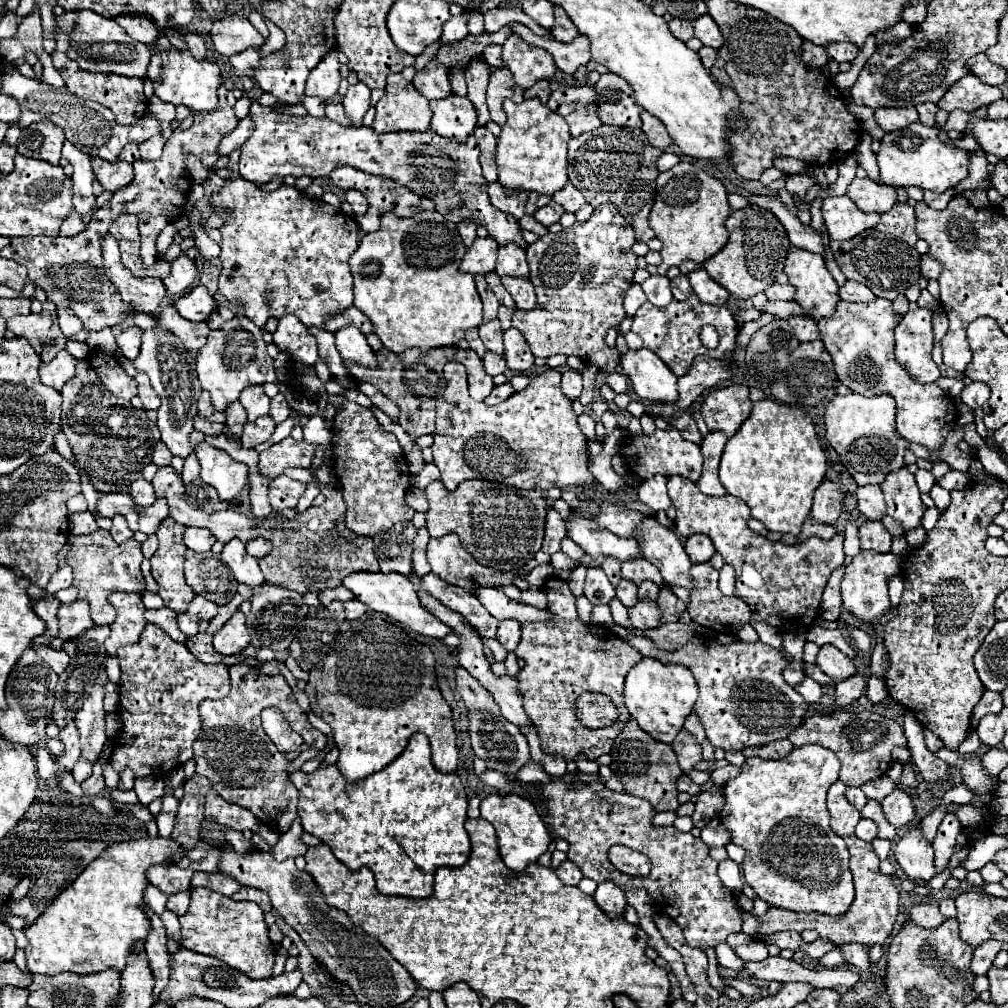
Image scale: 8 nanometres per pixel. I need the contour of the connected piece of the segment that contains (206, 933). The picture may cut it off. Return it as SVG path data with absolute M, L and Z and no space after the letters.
M191 889L191 903L189 909L183 917L179 917L181 925L181 947L201 953L201 955L211 955L227 963L231 969L245 973L249 979L267 979L273 973L273 961L275 961L275 949L273 943L267 935L267 923L263 921L263 911L251 903L251 901L233 901L213 889Z

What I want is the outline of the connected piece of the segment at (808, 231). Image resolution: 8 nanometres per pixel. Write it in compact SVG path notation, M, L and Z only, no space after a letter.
M753 195L753 197L749 197L749 203L771 211L783 223L791 245L795 245L799 249L807 249L811 253L825 255L823 245L821 245L821 237L811 227L805 227L797 219L797 215L791 213L783 201L779 201L779 197L775 197L775 195Z

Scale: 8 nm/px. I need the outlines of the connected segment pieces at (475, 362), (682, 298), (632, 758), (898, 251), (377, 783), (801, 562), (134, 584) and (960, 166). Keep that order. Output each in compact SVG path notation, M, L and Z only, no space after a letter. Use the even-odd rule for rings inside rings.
M381 347L379 351L375 351L377 355L377 369L369 369L363 367L359 363L347 363L343 361L347 375L355 381L355 383L373 383L373 385L389 385L389 399L393 399L399 409L399 425L407 431L407 435L411 435L413 439L433 433L433 419L435 419L435 401L439 395L443 395L443 385L439 385L439 377L443 377L443 365L447 361L459 361L467 367L469 373L469 395L475 401L483 401L491 389L493 389L493 377L489 377L483 371L483 363L481 359L475 355L475 351L471 349L459 349L459 347L437 347L431 351L421 351L421 349L407 349L403 353L391 353L389 349Z
M679 275L671 281L673 287L673 301L667 307L655 307L653 303L645 303L633 317L631 331L637 333L643 339L643 347L651 349L661 357L661 361L677 375L685 375L689 371L691 361L697 355L709 355L713 359L725 359L729 361L735 351L735 337L737 337L737 321L733 313L725 305L707 305L701 303L695 295L695 291L689 285L687 275ZM703 325L713 325L719 333L719 347L709 351L699 341L699 331Z
M629 719L619 739L615 739L615 751L611 751L611 757L613 757L611 769L615 771L617 779L625 785L627 793L647 799L657 811L677 811L679 791L675 783L681 775L681 769L671 745L655 741L637 725L635 719Z
M897 203L893 209L881 215L881 221L871 229L863 231L855 239L835 243L831 241L833 257L847 279L863 283L877 297L893 301L897 295L905 293L907 287L919 281L919 259L921 255L915 251L915 211L907 203Z
M415 733L409 739L405 751L379 773L365 777L363 781L349 783L337 765L319 767L313 773L293 771L289 781L299 791L297 813L303 831L319 837L331 847L337 859L349 869L369 867L375 873L377 889L383 895L401 895L413 899L425 899L433 895L433 875L439 867L459 867L467 863L471 853L471 841L463 827L467 819L467 797L463 785L455 773L439 773L431 763L429 741L423 733Z
M679 475L669 477L667 489L676 509L675 531L681 537L703 533L713 541L715 551L737 573L735 597L743 599L751 607L755 621L765 621L780 631L783 628L789 632L811 629L813 621L819 617L821 595L829 575L845 561L843 535L835 535L833 541L809 537L797 545L787 545L783 541L773 543L747 527L751 513L741 499L731 495L707 497L695 483Z
M97 529L89 535L75 535L69 539L71 549L67 551L67 563L73 569L73 585L79 589L79 599L89 601L91 607L91 619L95 625L111 625L115 619L113 607L109 605L107 597L113 591L135 591L143 593L145 579L141 573L141 545L135 539L129 539L125 543L115 543L109 535L109 531Z
M913 123L903 131L887 133L881 141L881 151L877 155L881 181L891 187L917 185L935 193L957 187L969 175L969 151L947 145L939 139L935 127L925 127L923 123Z

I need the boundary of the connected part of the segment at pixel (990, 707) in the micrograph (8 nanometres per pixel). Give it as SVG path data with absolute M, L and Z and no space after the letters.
M985 691L981 701L975 705L973 709L973 715L971 715L971 727L977 729L979 721L989 715L989 713L997 713L999 709L1003 709L1003 701L1001 701L1001 693L995 693L995 691Z

